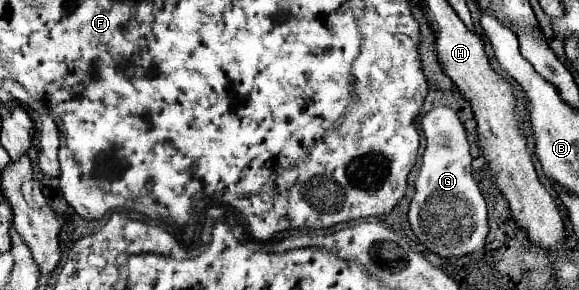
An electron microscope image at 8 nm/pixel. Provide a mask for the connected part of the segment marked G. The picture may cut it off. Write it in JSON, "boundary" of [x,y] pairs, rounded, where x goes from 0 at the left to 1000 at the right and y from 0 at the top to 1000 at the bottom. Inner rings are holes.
{"boundary":[[[753,369],[729,403],[729,452],[736,472],[736,521],[718,617],[718,666],[708,693],[708,783],[739,866],[767,893],[829,866],[843,810],[843,728],[839,693],[815,610],[815,541],[808,528],[805,445],[788,383]]]}

